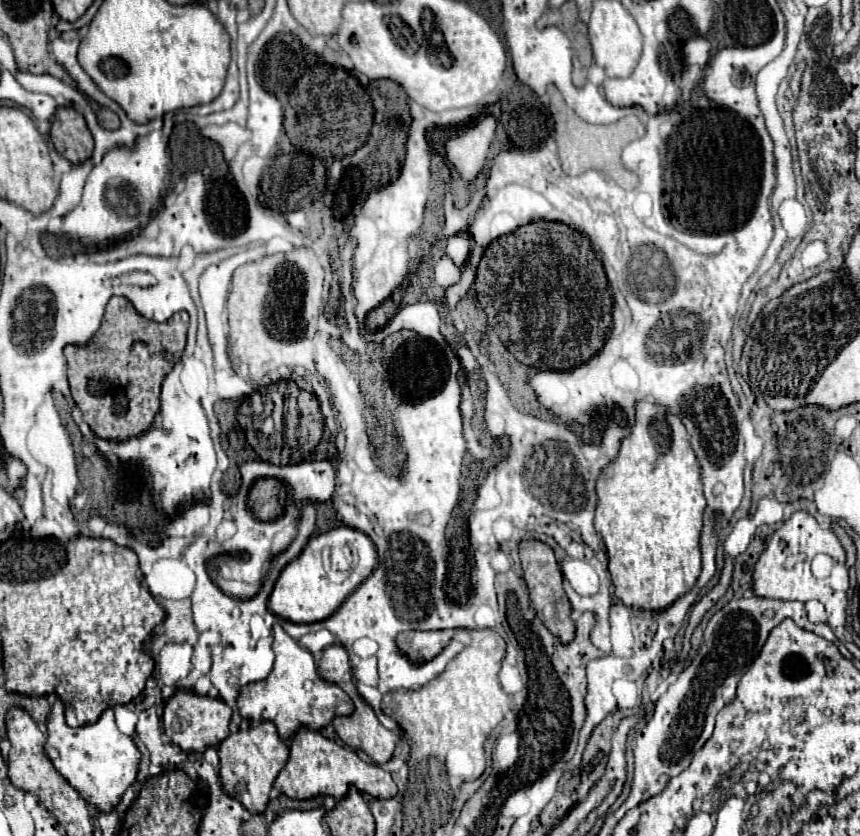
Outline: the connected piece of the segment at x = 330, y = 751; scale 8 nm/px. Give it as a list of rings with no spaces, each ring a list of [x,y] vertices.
[[[302,727],[290,745],[290,759],[280,771],[274,787],[286,793],[290,799],[312,799],[316,795],[332,795],[342,799],[348,793],[348,787],[356,785],[360,793],[366,793],[376,799],[392,799],[398,789],[390,773],[380,769],[376,763],[364,763],[352,749],[338,745],[332,739],[326,739],[322,733]]]

